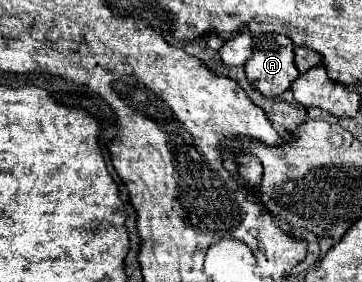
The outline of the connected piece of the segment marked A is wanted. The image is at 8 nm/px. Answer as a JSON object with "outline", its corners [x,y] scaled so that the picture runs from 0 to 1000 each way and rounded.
{"outline":[[[793,124],[699,131],[699,195],[677,223],[688,287],[732,344],[771,344],[826,273],[809,209],[809,152]]]}

